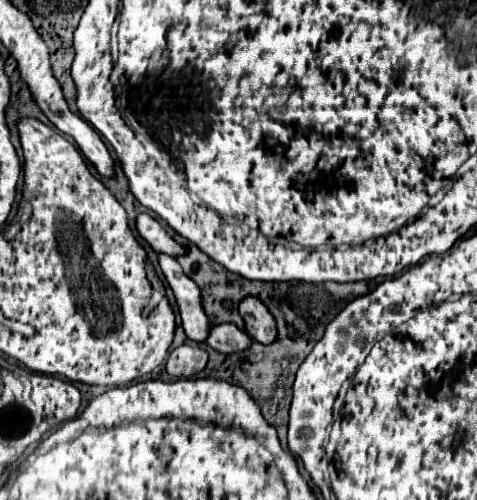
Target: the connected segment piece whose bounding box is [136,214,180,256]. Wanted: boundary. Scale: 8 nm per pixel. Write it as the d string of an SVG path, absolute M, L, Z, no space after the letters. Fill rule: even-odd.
M138 214L136 216L136 230L156 252L164 252L170 256L180 254L180 244L174 242L172 236L166 234L166 230L162 228L162 224L156 218L152 218L148 214Z

